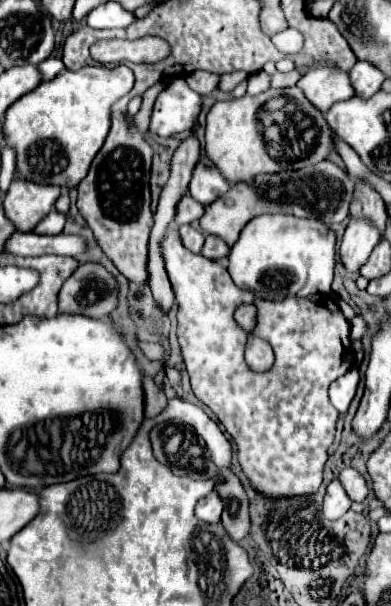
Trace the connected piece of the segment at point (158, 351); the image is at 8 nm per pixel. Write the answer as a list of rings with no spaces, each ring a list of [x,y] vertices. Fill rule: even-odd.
[[[140,342],[140,350],[144,352],[146,358],[150,360],[164,360],[164,350],[160,344],[152,344],[152,342]]]

